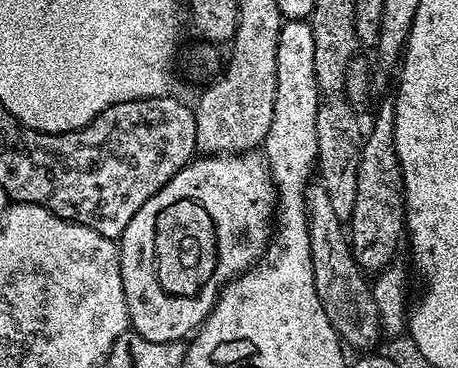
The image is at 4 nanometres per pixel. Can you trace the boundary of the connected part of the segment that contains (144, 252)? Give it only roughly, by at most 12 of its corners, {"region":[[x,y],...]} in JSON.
{"region":[[263,153],[196,156],[120,233],[129,327],[187,339],[248,218],[247,268],[278,210]]}

